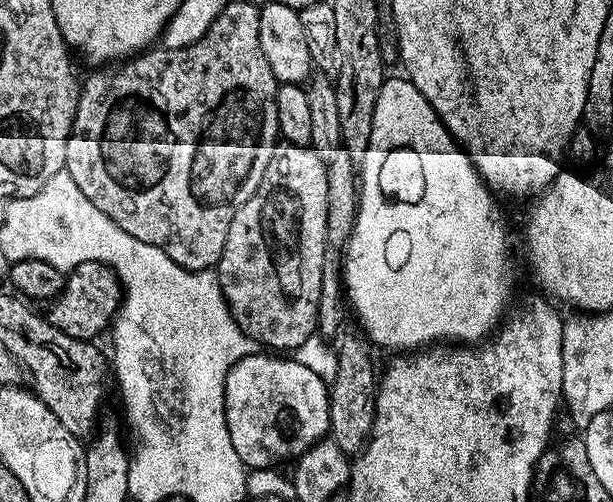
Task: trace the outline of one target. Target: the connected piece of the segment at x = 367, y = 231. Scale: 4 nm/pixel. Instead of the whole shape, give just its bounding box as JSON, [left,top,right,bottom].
[343,77,515,352]

